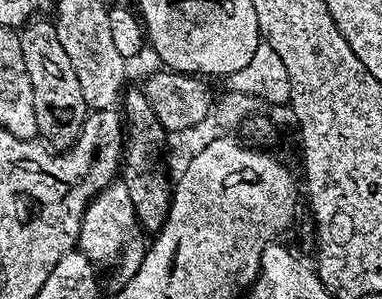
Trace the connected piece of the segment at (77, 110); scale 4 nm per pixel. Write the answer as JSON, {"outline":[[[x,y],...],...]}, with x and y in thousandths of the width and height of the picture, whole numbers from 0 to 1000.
{"outline":[[[126,57],[81,60],[50,94],[47,114],[58,151],[58,204],[68,204],[68,258],[79,258],[79,298],[89,298],[89,405],[99,405],[94,448],[139,495],[178,495],[204,472],[236,361],[225,351],[225,324],[215,324],[215,284],[204,284],[204,254],[183,221],[183,187],[173,181],[173,164],[162,164],[162,137],[152,137],[147,80]]]}

